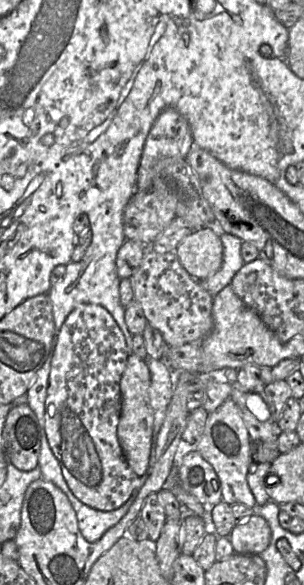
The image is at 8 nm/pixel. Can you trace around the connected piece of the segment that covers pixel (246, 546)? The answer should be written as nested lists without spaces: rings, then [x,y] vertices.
[[[259,514],[234,526],[228,536],[235,553],[260,555],[270,544],[271,529]]]

